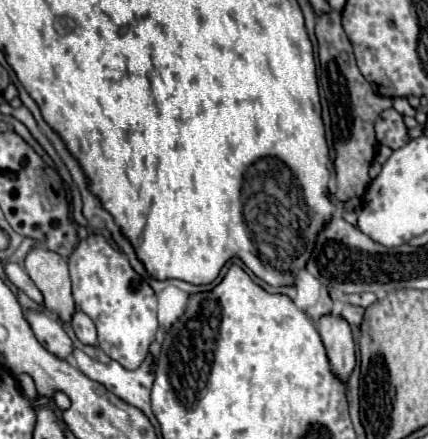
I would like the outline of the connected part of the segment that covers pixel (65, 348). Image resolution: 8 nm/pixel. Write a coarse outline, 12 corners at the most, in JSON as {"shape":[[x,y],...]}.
{"shape":[[27,309],[37,341],[55,357],[69,359],[73,341],[55,317]]}

